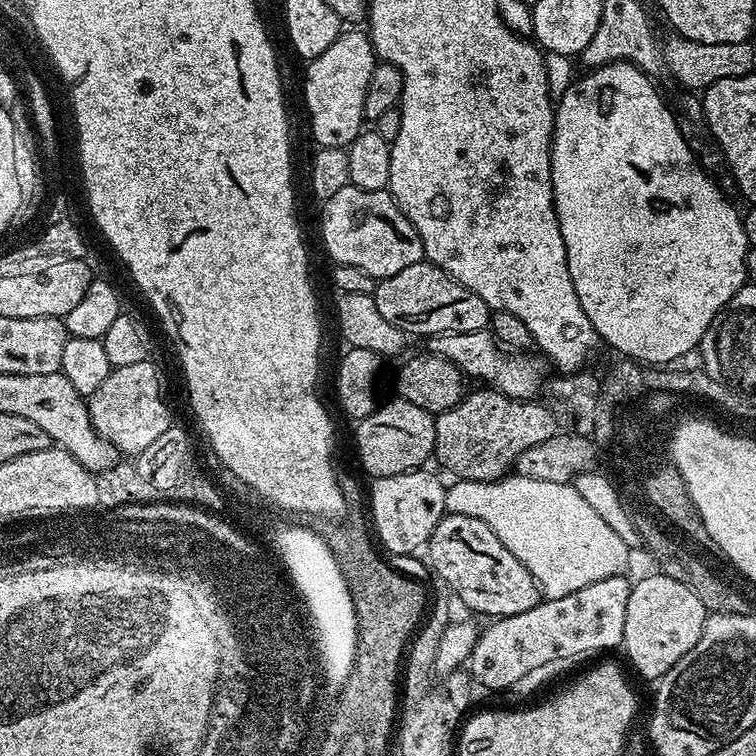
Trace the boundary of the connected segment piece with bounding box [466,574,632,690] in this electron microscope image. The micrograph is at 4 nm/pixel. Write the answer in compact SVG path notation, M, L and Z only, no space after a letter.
M627 575L602 578L577 592L566 594L566 598L557 600L541 599L526 614L501 616L493 619L488 629L481 631L476 638L474 650L468 656L467 671L472 671L471 679L489 690L508 688L519 682L523 676L547 666L551 660L568 660L571 656L580 656L583 652L604 652L607 648L619 649L624 643L626 626L626 602L630 598L632 584Z

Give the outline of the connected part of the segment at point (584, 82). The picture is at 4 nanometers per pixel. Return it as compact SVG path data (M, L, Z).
M617 62L614 64L603 64L601 68L593 68L583 73L585 76L581 80L576 80L561 96L558 96L558 103L555 105L556 121L554 122L554 130L552 131L552 189L554 190L554 206L558 214L558 226L562 230L562 242L566 242L566 250L568 251L568 265L570 266L570 278L574 282L574 294L578 294L578 302L582 306L582 310L586 310L586 318L590 318L590 322L594 326L594 330L600 335L601 341L612 348L617 348L621 353L621 357L631 361L637 361L644 366L668 366L679 356L684 356L687 352L695 353L700 346L700 339L706 334L708 327L714 322L714 318L723 310L730 302L730 298L734 294L738 294L738 290L748 280L748 253L750 245L746 234L744 233L744 221L741 213L736 212L736 208L730 201L724 200L724 196L720 193L720 188L715 184L713 177L709 173L698 170L696 163L696 155L690 150L690 146L686 146L686 138L682 138L682 134L678 130L678 122L676 121L676 113L671 107L664 105L664 100L660 97L658 89L652 85L653 77L649 73L643 72L637 68L635 64L627 62Z

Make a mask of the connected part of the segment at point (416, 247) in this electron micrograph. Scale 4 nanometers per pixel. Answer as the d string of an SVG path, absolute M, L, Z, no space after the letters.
M351 186L338 190L334 198L323 201L324 213L320 216L320 236L324 239L324 248L328 256L336 264L358 266L366 274L384 280L390 274L398 274L398 270L406 270L406 266L414 266L414 262L425 259L422 238L418 238L418 230L402 214L391 192L385 190L362 190Z

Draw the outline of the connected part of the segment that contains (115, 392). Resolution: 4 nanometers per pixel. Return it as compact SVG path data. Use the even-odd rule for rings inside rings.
M149 358L133 362L131 366L113 368L106 382L102 382L88 400L88 413L94 430L121 454L139 454L170 427L168 404L164 401L164 388L160 385L160 368L154 360Z

